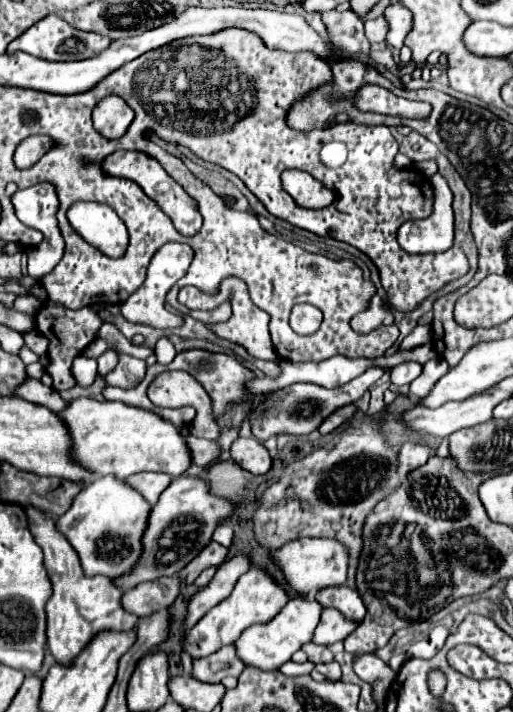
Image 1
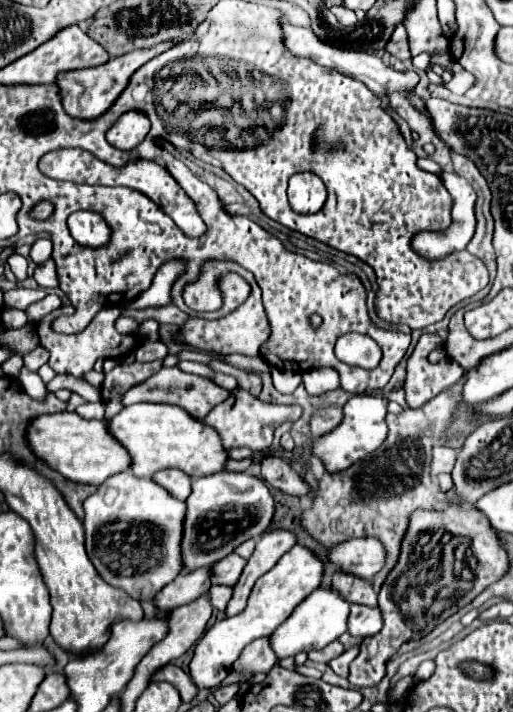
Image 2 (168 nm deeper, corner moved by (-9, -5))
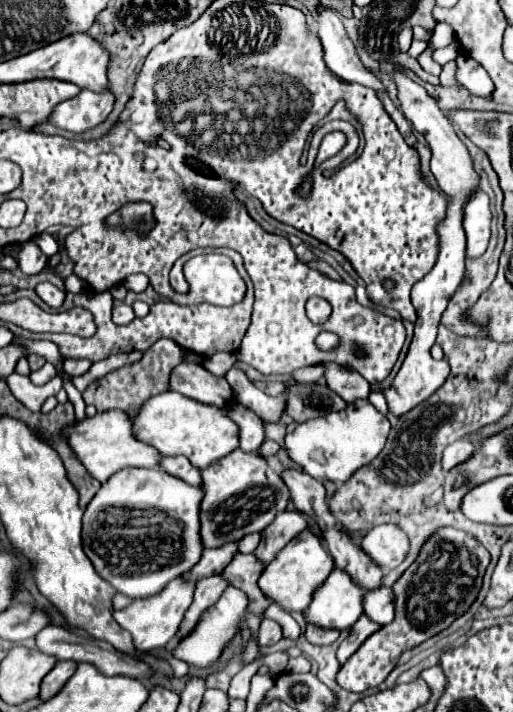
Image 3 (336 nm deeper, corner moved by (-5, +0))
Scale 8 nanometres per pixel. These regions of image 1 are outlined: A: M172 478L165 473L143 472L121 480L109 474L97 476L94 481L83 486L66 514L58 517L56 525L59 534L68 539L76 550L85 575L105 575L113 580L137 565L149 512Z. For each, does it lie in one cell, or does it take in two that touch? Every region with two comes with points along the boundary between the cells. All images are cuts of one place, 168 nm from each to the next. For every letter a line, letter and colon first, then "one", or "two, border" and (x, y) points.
A: two, border (125, 480), (138, 491), (152, 505)

